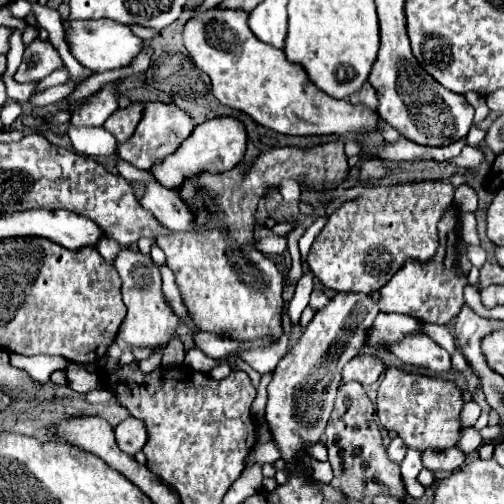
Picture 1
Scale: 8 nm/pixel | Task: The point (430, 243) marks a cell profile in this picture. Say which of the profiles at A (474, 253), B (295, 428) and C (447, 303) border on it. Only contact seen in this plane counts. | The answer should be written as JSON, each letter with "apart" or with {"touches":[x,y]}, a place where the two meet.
{"A":"apart","B":{"touches":[352,292]},"C":{"touches":[417,260]}}

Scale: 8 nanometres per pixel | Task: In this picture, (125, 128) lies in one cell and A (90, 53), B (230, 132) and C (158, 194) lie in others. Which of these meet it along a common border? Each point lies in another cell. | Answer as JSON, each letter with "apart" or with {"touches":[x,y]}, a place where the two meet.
{"A":"apart","B":"apart","C":"apart"}

